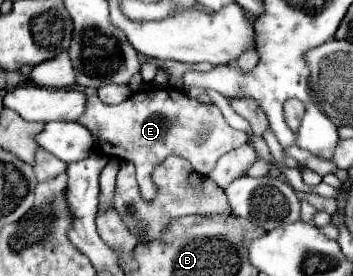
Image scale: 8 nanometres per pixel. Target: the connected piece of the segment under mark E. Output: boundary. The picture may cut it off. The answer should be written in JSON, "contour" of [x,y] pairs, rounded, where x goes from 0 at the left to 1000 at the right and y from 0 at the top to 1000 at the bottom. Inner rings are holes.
{"contour":[[[487,315],[414,322],[397,337],[374,337],[374,351],[351,359],[334,380],[300,380],[278,359],[278,344],[255,337],[244,351],[238,417],[215,446],[232,446],[238,460],[249,460],[266,504],[266,540],[278,554],[380,591],[385,649],[397,670],[408,670],[402,685],[408,721],[436,714],[436,670],[431,670],[425,627],[465,569],[476,562],[521,569],[538,583],[550,620],[589,634],[635,554],[674,540],[680,525],[697,518],[697,482],[657,467],[635,438],[612,380],[584,380],[555,359],[538,359],[516,330]],[[578,453],[595,460],[595,482],[584,511],[561,525],[555,496],[567,489],[567,467]]]}

